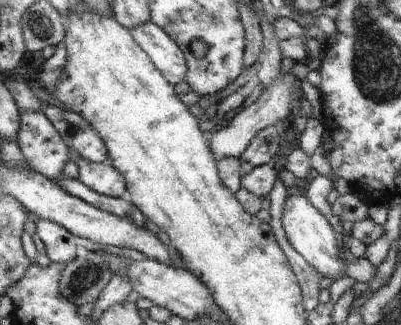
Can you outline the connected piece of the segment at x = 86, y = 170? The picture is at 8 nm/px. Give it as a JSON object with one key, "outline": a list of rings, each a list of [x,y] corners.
{"outline":[[[72,152],[72,162],[74,162],[80,173],[80,179],[88,188],[93,191],[111,196],[114,198],[123,198],[131,201],[132,195],[128,191],[128,185],[125,176],[112,167],[110,163],[89,163],[88,160],[82,160],[76,153]]]}

